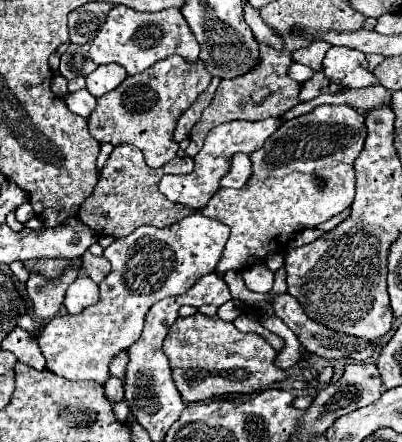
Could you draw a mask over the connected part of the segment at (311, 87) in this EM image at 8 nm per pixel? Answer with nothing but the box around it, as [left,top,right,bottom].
[299,72,343,102]

